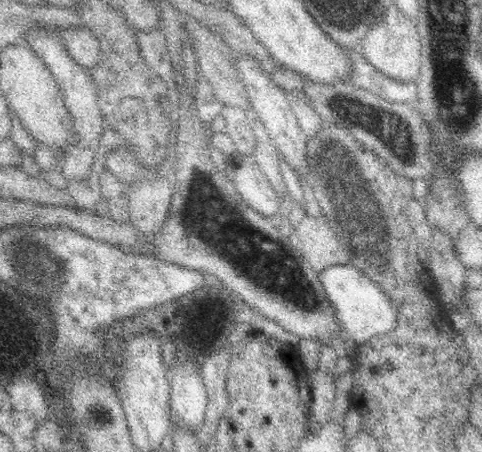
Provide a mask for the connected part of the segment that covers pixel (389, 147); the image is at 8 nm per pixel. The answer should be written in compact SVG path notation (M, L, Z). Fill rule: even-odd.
M350 79L341 84L320 84L310 82L310 87L306 85L302 90L302 95L310 98L312 105L315 105L318 115L324 121L332 121L340 127L350 129L354 139L362 144L365 149L370 149L372 153L378 154L386 162L394 173L405 178L415 179L431 178L431 167L429 154L426 149L422 125L416 113L410 111L408 105L398 105L398 103L388 103L378 97L378 89L356 89L350 85ZM360 121L366 121L366 129L362 127Z

